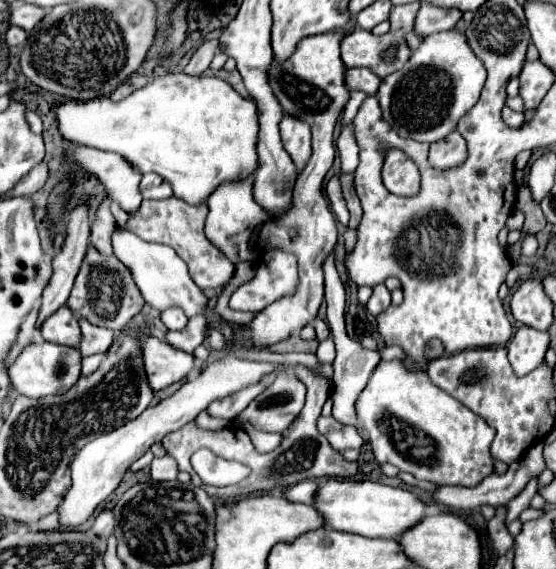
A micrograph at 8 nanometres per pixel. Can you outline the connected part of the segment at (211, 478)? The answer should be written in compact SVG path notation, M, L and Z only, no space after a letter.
M199 449L191 457L191 465L199 479L207 485L235 485L249 475L249 469L237 461L217 457L209 449Z

